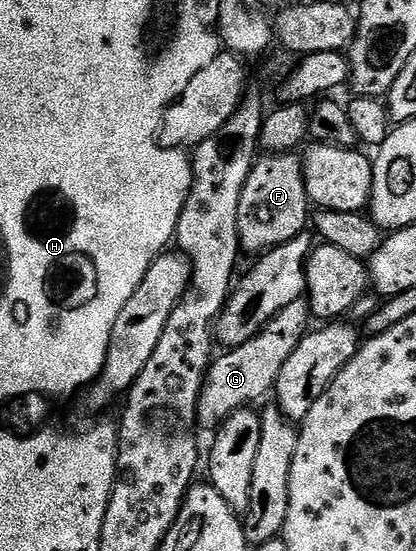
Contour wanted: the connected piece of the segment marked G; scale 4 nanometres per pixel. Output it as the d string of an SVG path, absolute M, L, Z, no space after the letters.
M306 297L298 298L293 300L293 304L289 304L289 308L281 308L281 312L276 318L267 323L257 336L253 336L245 344L228 349L223 352L227 354L221 355L220 358L218 355L207 370L207 381L203 383L203 390L199 394L198 425L204 426L208 432L214 432L222 426L223 421L234 410L250 407L255 404L251 402L265 397L266 394L268 397L274 391L277 376L281 376L281 368L285 368L285 360L289 360L289 356L293 356L293 348L297 348L297 344L301 344L303 335L308 333L309 327L312 325L310 322L313 322L313 315L308 299Z

